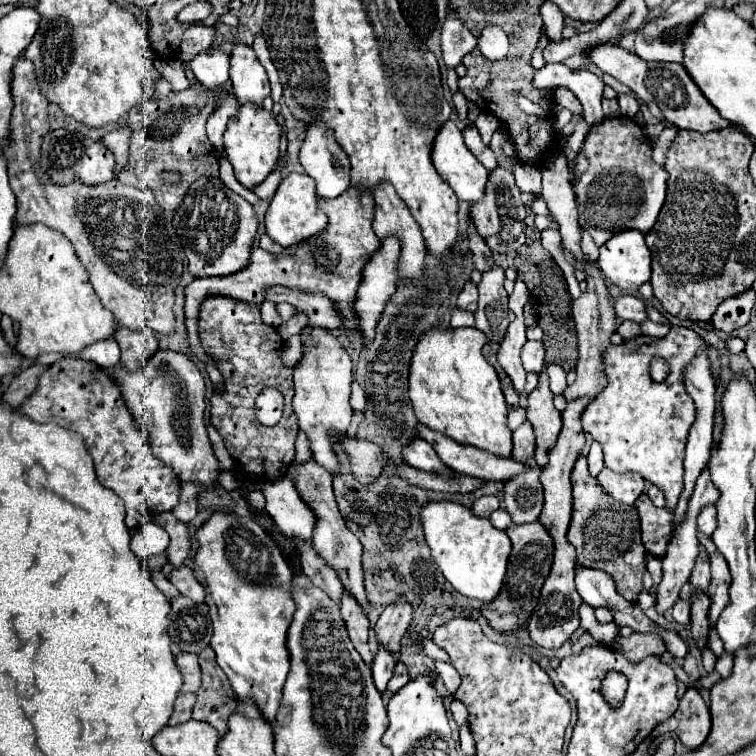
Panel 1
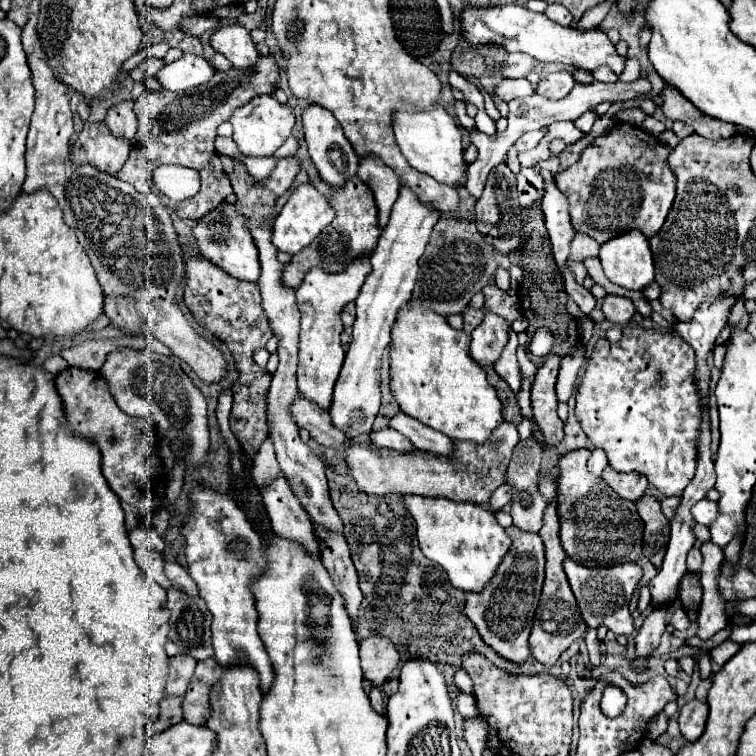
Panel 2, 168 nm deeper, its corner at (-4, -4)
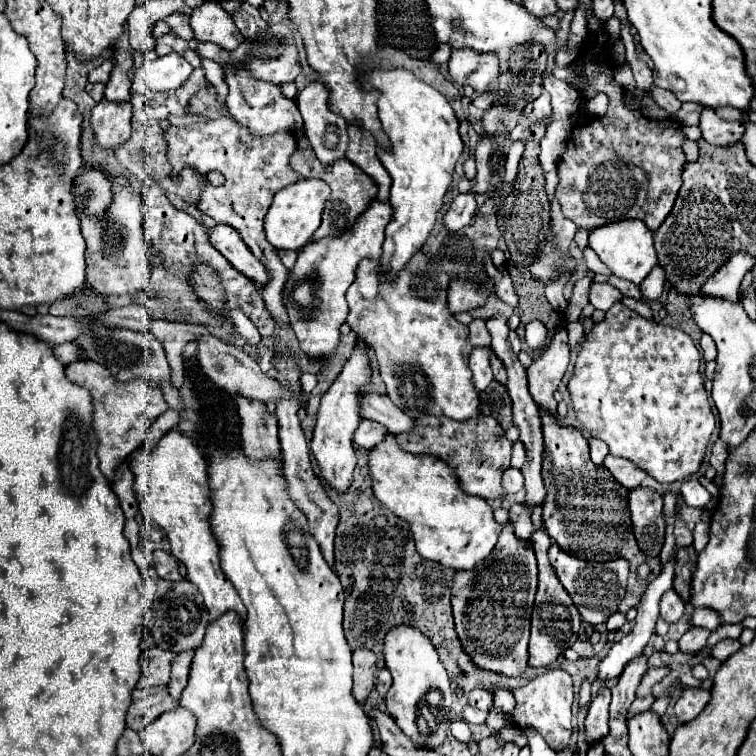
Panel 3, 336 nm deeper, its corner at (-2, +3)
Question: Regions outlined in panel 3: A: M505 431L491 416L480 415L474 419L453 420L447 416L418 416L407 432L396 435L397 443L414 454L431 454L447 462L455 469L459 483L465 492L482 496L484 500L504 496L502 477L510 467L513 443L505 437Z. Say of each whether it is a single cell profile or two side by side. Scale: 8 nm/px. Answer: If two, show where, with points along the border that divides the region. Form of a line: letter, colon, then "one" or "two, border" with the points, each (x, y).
A: one

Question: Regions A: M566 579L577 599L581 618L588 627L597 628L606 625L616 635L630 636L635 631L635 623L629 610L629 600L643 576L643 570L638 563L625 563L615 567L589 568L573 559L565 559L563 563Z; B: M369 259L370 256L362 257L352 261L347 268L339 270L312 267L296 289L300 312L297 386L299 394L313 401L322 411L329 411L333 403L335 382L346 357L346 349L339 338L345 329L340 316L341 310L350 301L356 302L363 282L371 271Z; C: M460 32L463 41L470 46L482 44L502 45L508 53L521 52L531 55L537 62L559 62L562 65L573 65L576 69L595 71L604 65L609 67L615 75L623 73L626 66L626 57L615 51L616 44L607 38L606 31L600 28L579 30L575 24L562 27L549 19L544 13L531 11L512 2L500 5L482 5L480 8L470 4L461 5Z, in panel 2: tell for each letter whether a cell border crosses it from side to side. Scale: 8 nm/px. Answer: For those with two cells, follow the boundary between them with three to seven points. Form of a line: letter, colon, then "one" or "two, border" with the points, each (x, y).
A: one
B: one
C: one

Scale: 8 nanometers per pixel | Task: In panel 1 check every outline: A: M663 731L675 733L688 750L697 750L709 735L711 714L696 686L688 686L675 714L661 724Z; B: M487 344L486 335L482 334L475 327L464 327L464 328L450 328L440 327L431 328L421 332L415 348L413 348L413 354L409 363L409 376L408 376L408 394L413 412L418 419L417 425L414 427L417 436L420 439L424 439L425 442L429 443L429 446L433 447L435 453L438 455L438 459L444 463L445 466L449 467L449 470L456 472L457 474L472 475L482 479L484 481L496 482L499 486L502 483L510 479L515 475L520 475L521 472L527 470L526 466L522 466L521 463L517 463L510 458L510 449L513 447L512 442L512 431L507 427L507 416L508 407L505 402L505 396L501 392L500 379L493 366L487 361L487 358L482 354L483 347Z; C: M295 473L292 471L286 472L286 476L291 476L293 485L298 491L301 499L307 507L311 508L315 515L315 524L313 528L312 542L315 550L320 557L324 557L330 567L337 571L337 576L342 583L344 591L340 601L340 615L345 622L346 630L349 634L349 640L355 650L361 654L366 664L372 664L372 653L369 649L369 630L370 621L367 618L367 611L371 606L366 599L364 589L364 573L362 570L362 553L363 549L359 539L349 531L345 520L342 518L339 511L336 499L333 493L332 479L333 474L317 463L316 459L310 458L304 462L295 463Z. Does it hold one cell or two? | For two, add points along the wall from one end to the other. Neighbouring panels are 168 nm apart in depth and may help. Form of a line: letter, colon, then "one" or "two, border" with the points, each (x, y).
A: one
B: two, border (418, 422), (446, 434), (463, 445), (476, 446), (509, 458)
C: two, border (344, 590), (348, 590), (366, 611)

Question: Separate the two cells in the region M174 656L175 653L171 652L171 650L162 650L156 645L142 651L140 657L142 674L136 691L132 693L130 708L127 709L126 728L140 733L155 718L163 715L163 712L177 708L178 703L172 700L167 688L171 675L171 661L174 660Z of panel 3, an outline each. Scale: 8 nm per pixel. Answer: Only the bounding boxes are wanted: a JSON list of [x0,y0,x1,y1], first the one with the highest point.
[[137,645,174,689],[126,685,178,733]]

